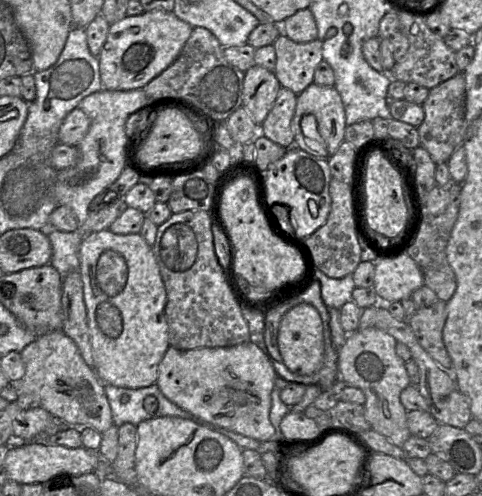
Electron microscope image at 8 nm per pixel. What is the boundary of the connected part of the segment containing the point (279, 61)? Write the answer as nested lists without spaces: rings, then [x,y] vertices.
[[[282,33],[273,45],[276,51],[274,73],[281,87],[300,94],[314,83],[316,67],[323,60],[322,41],[297,43]]]

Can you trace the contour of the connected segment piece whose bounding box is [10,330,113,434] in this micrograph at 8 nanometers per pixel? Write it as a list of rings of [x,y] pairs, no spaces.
[[[61,330],[38,337],[20,352],[25,365],[25,375],[11,386],[19,394],[36,398],[36,407],[48,411],[59,422],[67,426],[93,428],[99,433],[113,425],[110,404],[104,384],[95,370],[83,360],[75,342]]]

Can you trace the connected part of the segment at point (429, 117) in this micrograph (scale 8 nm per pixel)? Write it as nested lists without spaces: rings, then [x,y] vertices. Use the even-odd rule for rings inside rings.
[[[463,72],[430,89],[422,104],[425,117],[417,128],[420,146],[428,151],[437,163],[447,162],[456,148],[462,145],[466,130],[466,91]]]

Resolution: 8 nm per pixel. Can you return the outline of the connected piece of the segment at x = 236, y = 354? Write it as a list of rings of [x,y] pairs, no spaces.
[[[251,341],[231,347],[201,347],[179,350],[169,346],[158,365],[156,381],[162,394],[181,409],[207,422],[260,442],[271,441],[275,429],[270,422],[271,392],[277,374],[268,356]]]

